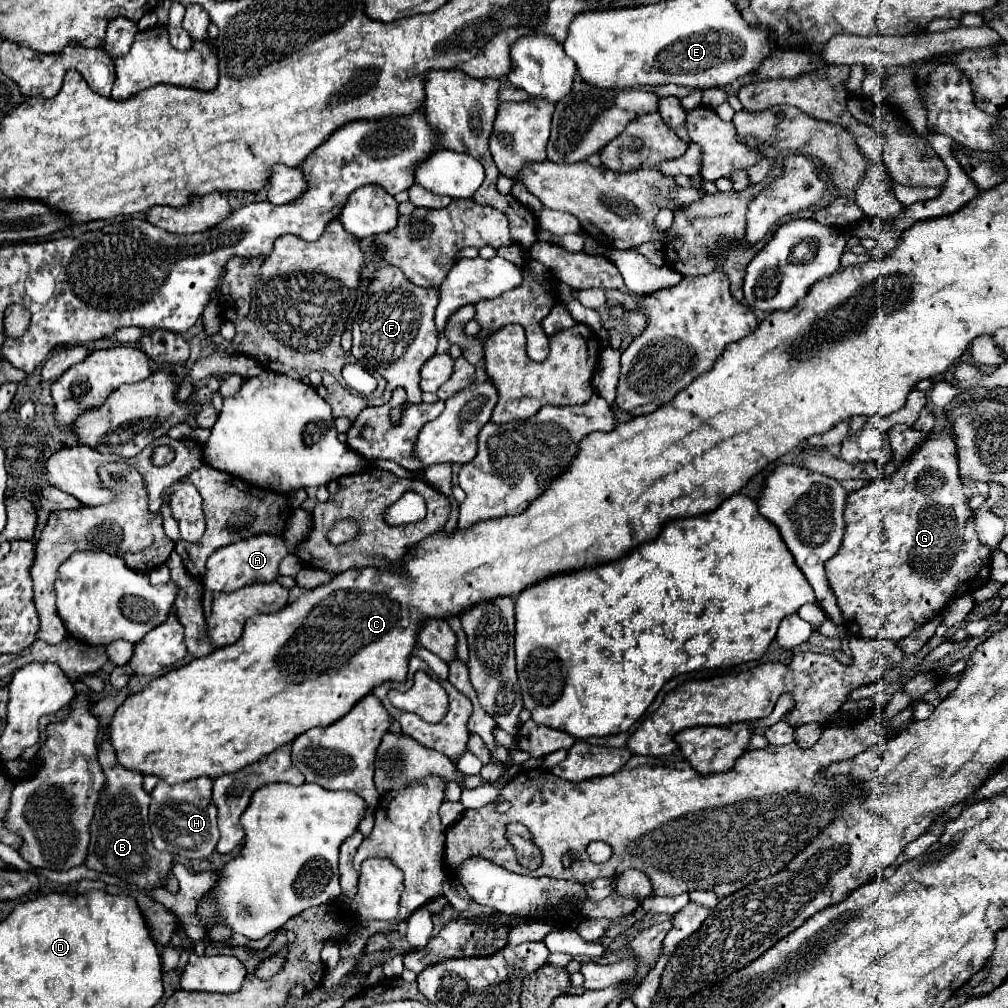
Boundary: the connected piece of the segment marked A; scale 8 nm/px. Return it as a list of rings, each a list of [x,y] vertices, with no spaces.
[[[257,534],[249,540],[233,542],[215,550],[215,554],[211,554],[207,560],[207,570],[201,578],[201,584],[209,592],[235,592],[255,582],[275,582],[279,578],[279,564],[285,556],[289,556],[289,552],[283,538],[275,534]]]

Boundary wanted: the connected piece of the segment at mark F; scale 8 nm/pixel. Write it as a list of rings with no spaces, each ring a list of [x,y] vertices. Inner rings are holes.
[[[385,266],[375,272],[361,312],[353,322],[351,354],[361,360],[373,358],[373,368],[387,378],[389,386],[403,386],[413,404],[419,404],[423,396],[419,388],[419,370],[437,350],[437,326],[433,320],[437,302],[439,292],[435,288],[415,286],[399,268]]]

